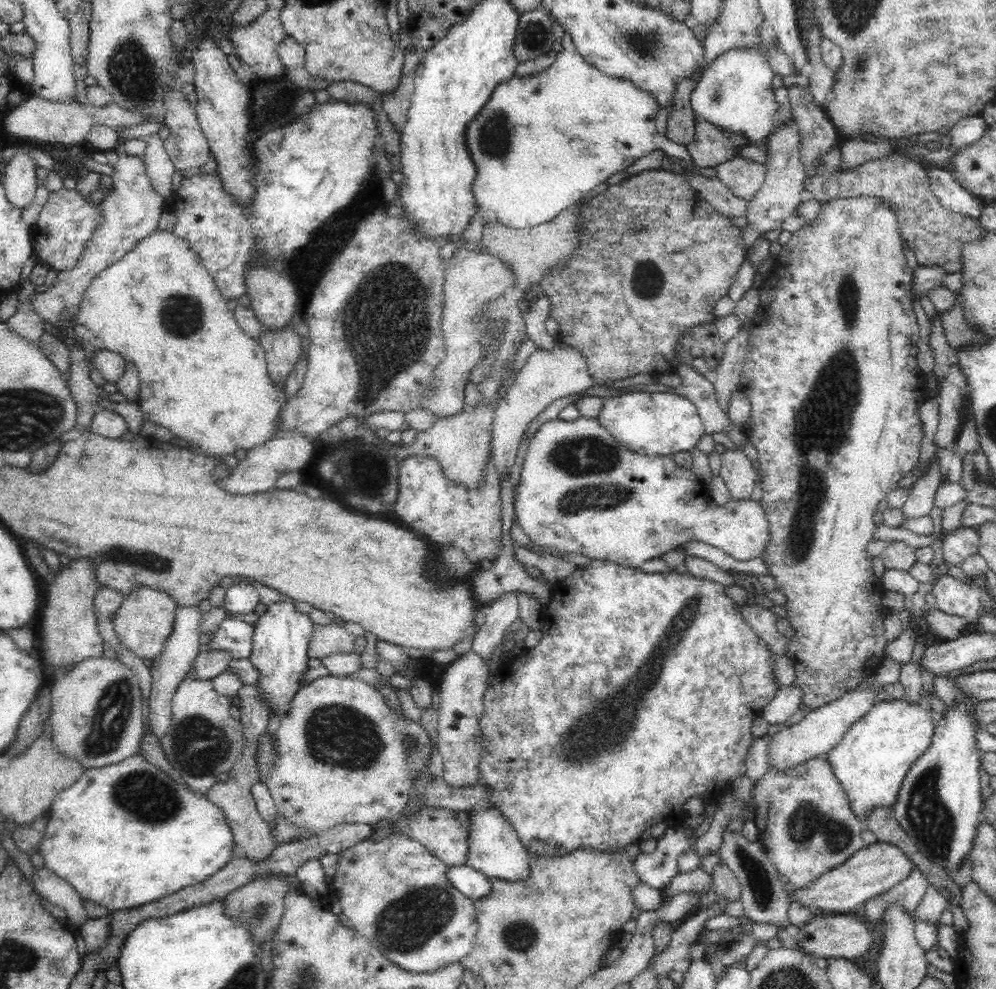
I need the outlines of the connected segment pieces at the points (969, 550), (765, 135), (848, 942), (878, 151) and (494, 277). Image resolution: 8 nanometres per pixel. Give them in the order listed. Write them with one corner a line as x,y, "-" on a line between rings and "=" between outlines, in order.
960,527
957,531
953,531
943,540
944,562
947,565
960,567
969,556
978,553
979,540
975,528
=
756,3
761,16
761,26
756,30
760,40
752,46
724,50
720,56
716,56
702,70
700,81
691,93
691,107
695,118
702,117
727,133
748,137
749,145
762,146
781,126
777,122
778,103
776,90
773,90
776,74
768,62
769,50
778,44
772,25
766,22
760,4
=
817,913
810,924
803,925
802,928
796,928
793,933
796,942
808,951
820,958
850,958
857,959
862,956
868,948
874,937
870,935
870,928
866,921
858,916
847,914
821,914
=
852,140
841,144
841,166
844,170
854,169
874,158
888,157
893,145
871,141
=
460,249
449,260
444,282
444,314
442,330
446,342
446,356
432,373
430,388
423,398
422,408
440,416
452,416
464,408
464,386
469,382
470,372
481,360
483,344
478,344
478,336
487,332
487,319
479,314
488,301
496,300
515,284
511,267
502,264
497,256
477,253
470,249

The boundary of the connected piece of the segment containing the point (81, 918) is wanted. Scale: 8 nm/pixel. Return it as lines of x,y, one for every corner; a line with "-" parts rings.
44,872
44,896
50,903
66,911
68,925
81,930
88,922
82,898
64,879
57,876
46,876
46,874
48,872

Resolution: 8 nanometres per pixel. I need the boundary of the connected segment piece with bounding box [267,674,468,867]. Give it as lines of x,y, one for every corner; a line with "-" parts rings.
329,674
313,680
298,688
290,704
289,713
282,716
275,732
278,754
267,780
275,807
286,821
312,836
339,824
374,825
380,820
388,820
393,832
413,837
448,867
464,864
468,850
467,829
455,811
423,806
418,812
406,812
408,800
414,796
414,781
428,769
435,746
419,721
392,711
376,686
352,676

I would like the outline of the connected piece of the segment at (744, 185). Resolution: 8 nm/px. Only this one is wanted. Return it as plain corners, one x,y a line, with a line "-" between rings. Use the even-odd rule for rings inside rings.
739,157
720,163
715,177
738,197
750,201
765,181
765,165

